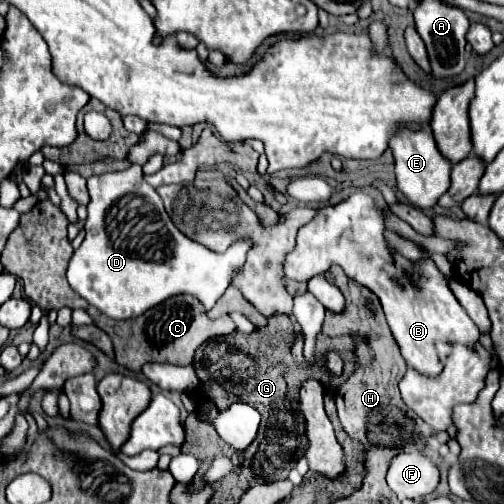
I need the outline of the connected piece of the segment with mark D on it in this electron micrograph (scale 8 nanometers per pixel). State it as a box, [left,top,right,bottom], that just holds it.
[67,165,253,319]

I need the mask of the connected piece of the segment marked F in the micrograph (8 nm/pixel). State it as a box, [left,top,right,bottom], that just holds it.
[387,451,441,499]

